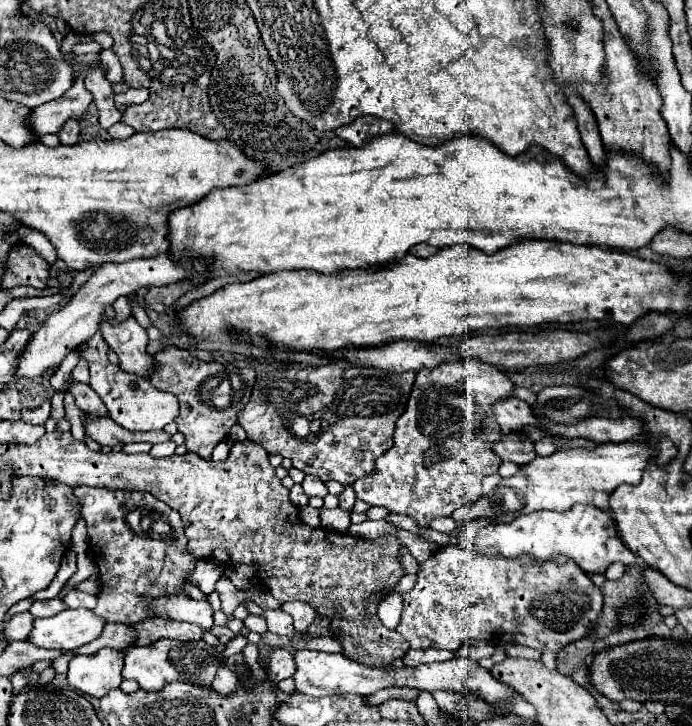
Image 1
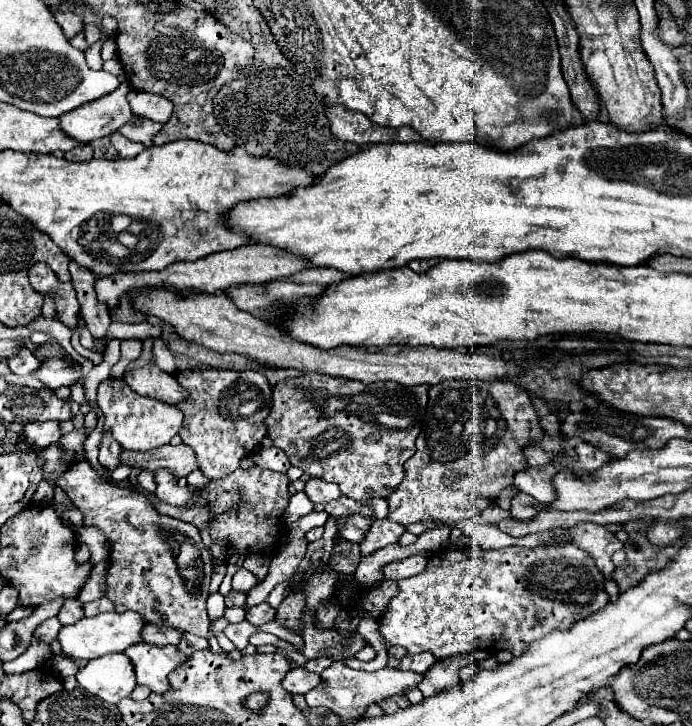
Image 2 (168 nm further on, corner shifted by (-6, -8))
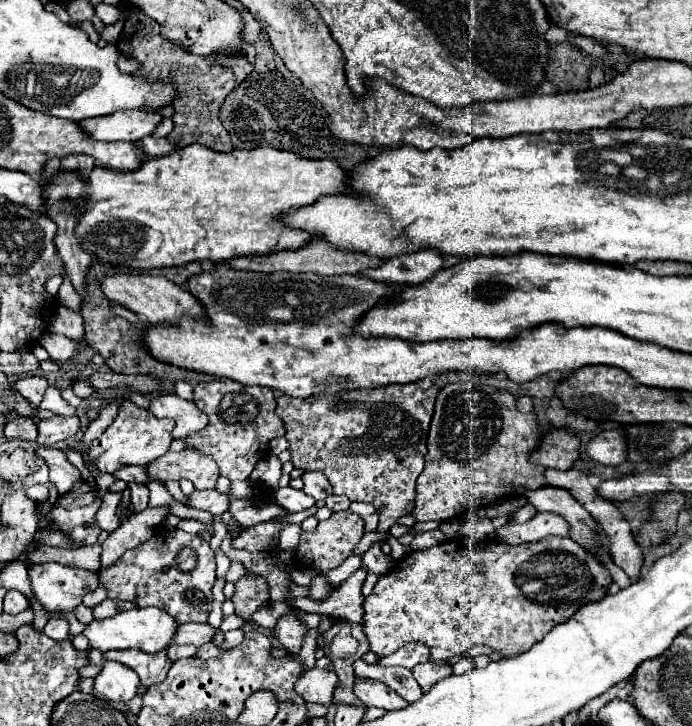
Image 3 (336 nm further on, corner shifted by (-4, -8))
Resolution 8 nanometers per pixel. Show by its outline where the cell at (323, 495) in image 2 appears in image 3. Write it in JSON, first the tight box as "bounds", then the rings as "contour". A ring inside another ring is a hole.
{"bounds":[303,472,333,500],"contour":[[[305,472],[303,482],[305,482],[303,492],[309,494],[311,498],[315,498],[315,500],[325,500],[327,496],[333,494],[331,482],[321,472]]]}

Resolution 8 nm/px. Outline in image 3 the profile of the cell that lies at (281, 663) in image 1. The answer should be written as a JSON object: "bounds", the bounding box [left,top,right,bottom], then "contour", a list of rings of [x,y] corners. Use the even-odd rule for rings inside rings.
{"bounds":[295,668,337,704],"contour":[[[311,668],[305,670],[297,682],[295,682],[295,692],[305,700],[305,702],[321,702],[321,704],[331,704],[331,696],[337,684],[335,672],[327,672],[321,668]]]}

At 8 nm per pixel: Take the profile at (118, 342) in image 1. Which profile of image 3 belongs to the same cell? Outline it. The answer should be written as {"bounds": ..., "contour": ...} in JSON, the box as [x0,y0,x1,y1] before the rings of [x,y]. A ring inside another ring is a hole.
{"bounds":[149,392,207,438],"contour":[[[157,392],[151,396],[149,410],[157,418],[173,418],[175,430],[173,438],[183,438],[185,434],[193,434],[207,426],[207,416],[201,412],[195,402],[183,400],[173,392]]]}

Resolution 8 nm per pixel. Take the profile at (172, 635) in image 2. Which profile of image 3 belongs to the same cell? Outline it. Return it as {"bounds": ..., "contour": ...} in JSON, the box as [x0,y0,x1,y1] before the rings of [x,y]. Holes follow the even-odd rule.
{"bounds":[171,624,215,646],"contour":[[[179,624],[173,638],[171,638],[171,646],[181,646],[181,644],[195,644],[195,646],[203,646],[207,642],[211,642],[215,634],[215,628],[211,628],[209,624]]]}

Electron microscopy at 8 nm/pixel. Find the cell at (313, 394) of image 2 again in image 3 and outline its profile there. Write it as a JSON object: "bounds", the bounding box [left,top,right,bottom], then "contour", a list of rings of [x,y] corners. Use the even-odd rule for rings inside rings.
{"bounds":[277,384,439,532],"contour":[[[387,384],[387,386],[377,386],[377,388],[365,388],[365,390],[341,390],[337,394],[313,394],[311,398],[293,398],[287,394],[281,394],[277,398],[277,416],[283,420],[285,424],[285,436],[289,440],[289,452],[291,452],[291,462],[295,468],[299,468],[301,472],[311,472],[311,470],[319,470],[327,476],[327,480],[331,480],[333,484],[333,494],[343,494],[349,500],[357,500],[357,502],[369,502],[377,508],[379,514],[379,532],[387,532],[399,516],[407,514],[409,508],[413,506],[413,490],[415,490],[415,480],[423,470],[423,456],[425,456],[425,434],[429,430],[429,422],[433,416],[433,404],[435,404],[435,396],[437,396],[439,388],[435,384],[431,384],[429,388],[423,388],[421,384]]]}

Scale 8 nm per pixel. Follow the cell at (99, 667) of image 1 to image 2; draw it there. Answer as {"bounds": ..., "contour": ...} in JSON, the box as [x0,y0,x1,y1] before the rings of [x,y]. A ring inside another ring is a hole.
{"bounds":[77,654,137,704],"contour":[[[107,654],[105,658],[89,660],[89,664],[77,672],[77,680],[81,688],[109,704],[127,698],[137,686],[133,664],[125,654]]]}

